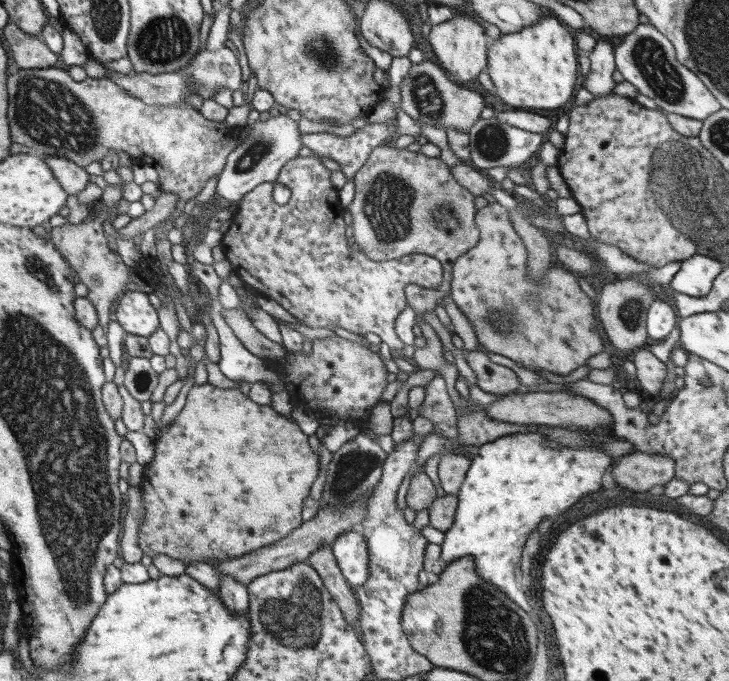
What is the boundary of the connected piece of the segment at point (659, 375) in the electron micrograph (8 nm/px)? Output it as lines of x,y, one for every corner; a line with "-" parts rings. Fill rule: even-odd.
638,349
632,361
637,368
636,378
640,386
653,398
658,397
666,378
666,363
646,349

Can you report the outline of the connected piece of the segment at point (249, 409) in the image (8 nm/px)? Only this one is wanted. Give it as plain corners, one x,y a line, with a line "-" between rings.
190,382
190,389
186,404
173,420
168,433
152,439
155,455
153,460
144,467
144,477
140,483
141,500
145,513
138,527
138,544
143,555
151,558
157,555
167,555
180,560
188,566
194,562
214,562
214,560
234,559
263,548
278,540
286,538
296,528
303,524
302,506
309,501
309,493
318,478
320,470
320,452
315,453
310,446
309,436
306,435
298,423
274,410
270,405
258,405
239,389
224,389
210,383
194,385

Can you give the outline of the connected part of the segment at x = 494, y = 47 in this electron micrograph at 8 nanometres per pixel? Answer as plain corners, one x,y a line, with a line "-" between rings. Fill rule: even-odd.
542,16
534,26
522,28
512,34
501,35
498,40
491,41
487,48
487,74
490,76
495,88
495,95
510,107
515,109
542,108
552,110
560,108
568,100
572,100
572,94
577,89
576,79
580,72
576,52
574,51
574,39
572,34
560,24
556,16

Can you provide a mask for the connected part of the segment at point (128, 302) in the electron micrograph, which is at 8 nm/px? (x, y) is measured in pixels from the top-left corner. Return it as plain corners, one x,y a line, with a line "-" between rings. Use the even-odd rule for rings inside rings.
126,291
116,302
116,320
122,328
133,335
149,337
159,327
159,314
156,308
150,303
148,294
142,292

